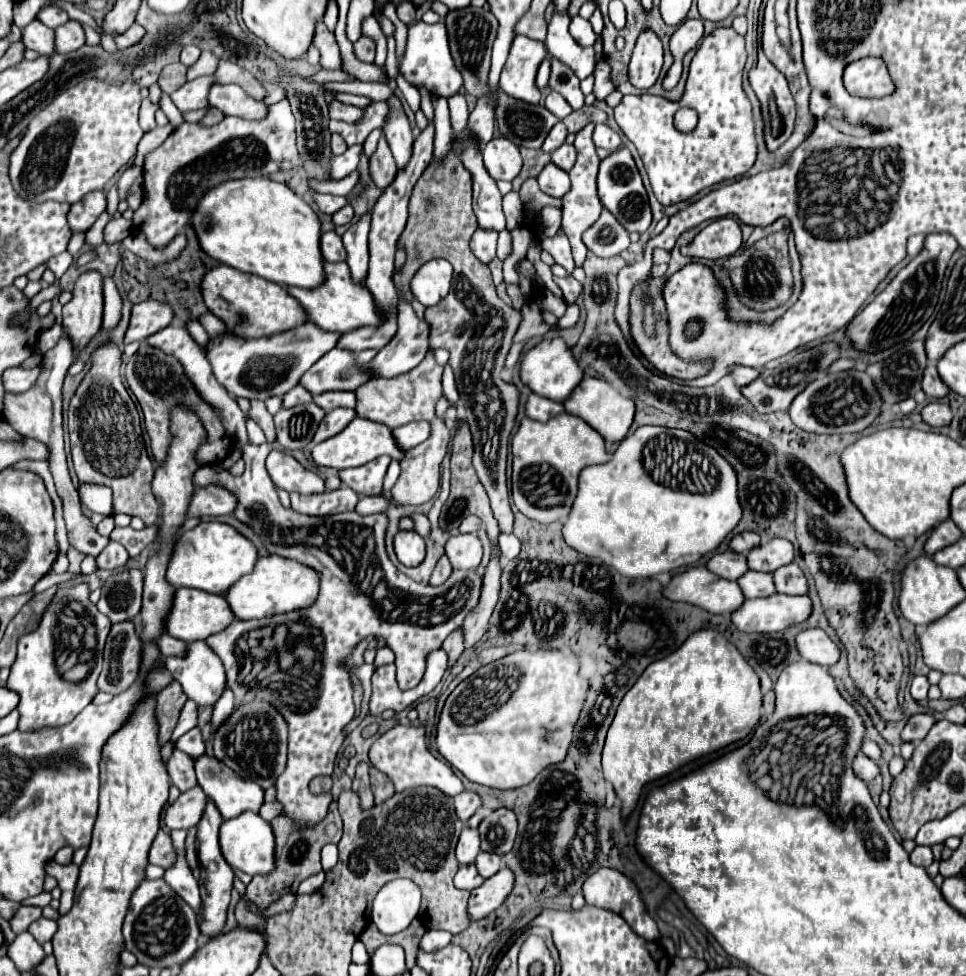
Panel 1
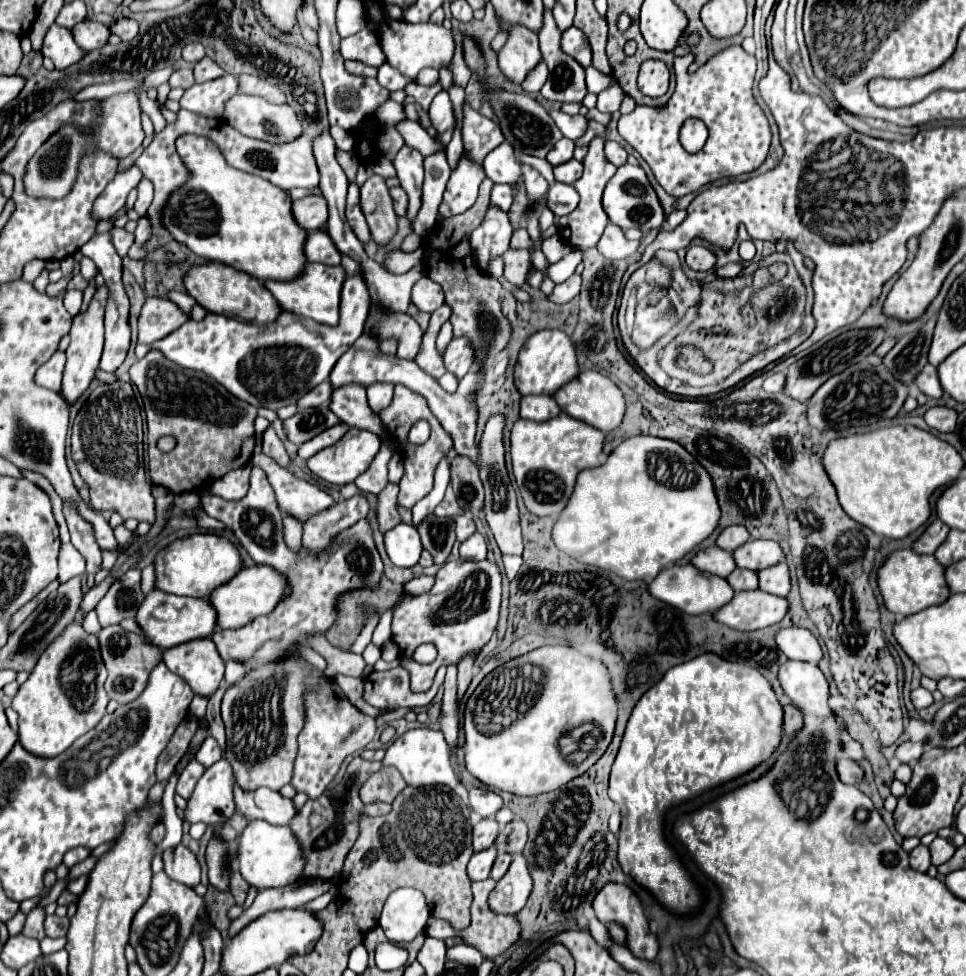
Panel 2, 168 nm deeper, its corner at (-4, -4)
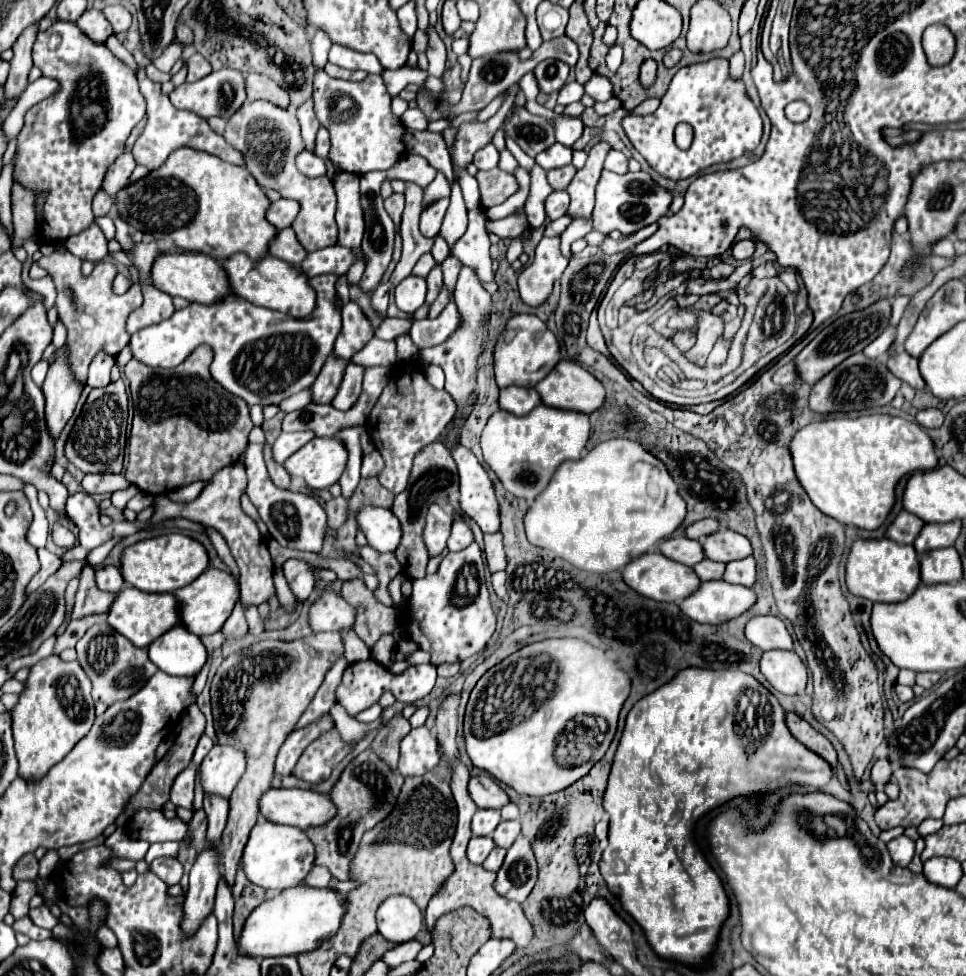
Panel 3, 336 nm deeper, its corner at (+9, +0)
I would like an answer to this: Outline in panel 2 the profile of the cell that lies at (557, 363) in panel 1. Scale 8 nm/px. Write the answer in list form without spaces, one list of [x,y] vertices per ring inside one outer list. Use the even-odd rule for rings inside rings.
[[[541,330],[541,332],[535,332],[519,350],[519,358],[515,364],[515,386],[521,392],[521,396],[527,396],[527,394],[551,396],[563,384],[573,380],[577,374],[579,374],[577,356],[569,336],[561,330]]]

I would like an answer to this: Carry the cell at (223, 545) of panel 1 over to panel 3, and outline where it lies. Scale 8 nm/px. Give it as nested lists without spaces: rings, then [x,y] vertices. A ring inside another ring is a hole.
[[[180,532],[142,540],[126,548],[122,554],[124,580],[142,592],[174,592],[194,582],[208,566],[210,566],[210,558],[206,548],[198,540]]]

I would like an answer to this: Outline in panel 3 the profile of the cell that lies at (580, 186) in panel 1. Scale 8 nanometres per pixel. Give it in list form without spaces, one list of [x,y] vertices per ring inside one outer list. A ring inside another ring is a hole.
[[[606,142],[594,144],[590,148],[590,152],[588,152],[588,160],[586,160],[584,168],[580,168],[576,172],[574,180],[566,188],[568,194],[570,194],[570,208],[568,208],[566,214],[572,216],[572,220],[576,220],[576,218],[592,218],[594,188],[596,188],[596,182],[600,178],[604,156],[608,154],[608,148],[610,146]]]

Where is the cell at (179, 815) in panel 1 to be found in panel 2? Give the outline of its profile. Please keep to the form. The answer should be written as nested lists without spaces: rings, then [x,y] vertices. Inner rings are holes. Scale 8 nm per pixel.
[[[225,758],[215,762],[197,782],[185,810],[185,820],[191,824],[205,822],[207,826],[217,826],[229,820],[235,814],[235,784],[235,772],[231,764]]]

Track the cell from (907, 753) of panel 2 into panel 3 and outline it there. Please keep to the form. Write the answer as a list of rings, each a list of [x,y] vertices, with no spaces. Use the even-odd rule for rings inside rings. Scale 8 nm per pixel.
[[[878,758],[874,762],[874,766],[872,766],[872,778],[870,780],[880,788],[880,786],[884,786],[890,780],[890,776],[892,776],[890,760],[888,758]]]

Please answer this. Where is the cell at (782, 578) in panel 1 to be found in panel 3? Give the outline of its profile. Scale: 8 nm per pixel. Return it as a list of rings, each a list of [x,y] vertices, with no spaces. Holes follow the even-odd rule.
[[[754,556],[726,564],[724,580],[730,584],[742,584],[742,586],[752,588],[756,584],[756,560],[754,560]]]

